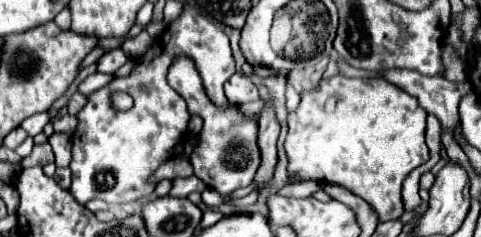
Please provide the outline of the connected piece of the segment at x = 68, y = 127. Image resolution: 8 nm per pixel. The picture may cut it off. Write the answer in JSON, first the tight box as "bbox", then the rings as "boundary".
{"bbox":[52,114,76,134],"boundary":[[[64,114],[56,118],[52,124],[54,124],[54,134],[72,134],[72,130],[76,128],[76,116]]]}

